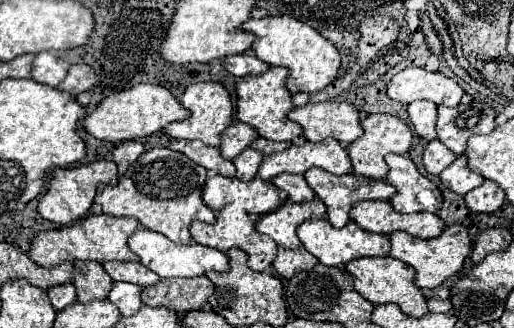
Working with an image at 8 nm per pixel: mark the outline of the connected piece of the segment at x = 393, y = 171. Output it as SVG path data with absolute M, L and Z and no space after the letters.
M388 154L386 164L390 166L386 180L398 190L396 196L390 198L396 212L438 212L438 208L442 208L442 192L432 180L420 174L408 156Z

